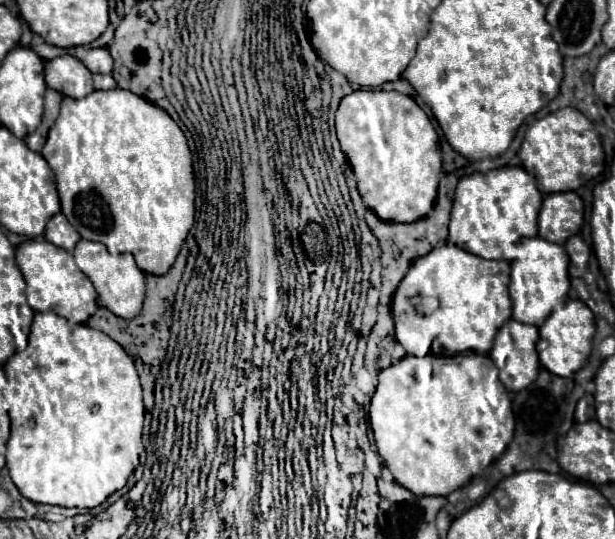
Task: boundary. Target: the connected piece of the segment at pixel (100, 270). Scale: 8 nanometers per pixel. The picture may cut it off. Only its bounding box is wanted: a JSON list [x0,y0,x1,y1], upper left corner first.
[75,240,145,318]

